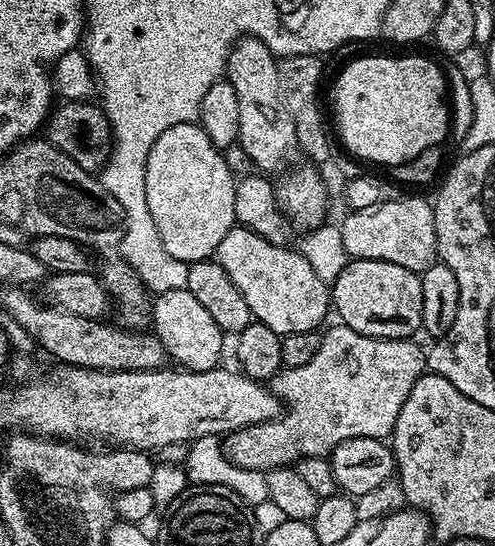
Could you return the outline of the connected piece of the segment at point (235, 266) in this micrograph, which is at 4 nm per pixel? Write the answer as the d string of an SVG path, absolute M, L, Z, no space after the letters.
M236 227L229 231L229 235L225 235L225 239L221 239L217 254L219 265L229 271L229 279L237 283L237 291L245 295L252 318L280 335L316 332L320 328L318 325L327 317L327 309L329 313L332 308L328 282L317 279L313 267L309 267L309 259L305 259L302 252L295 250L294 253L293 250L285 245L269 243L252 229Z

